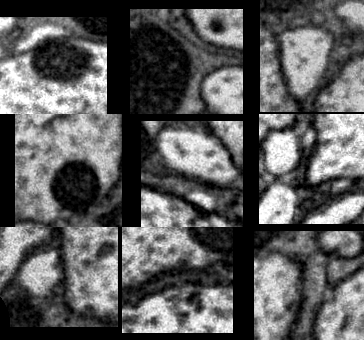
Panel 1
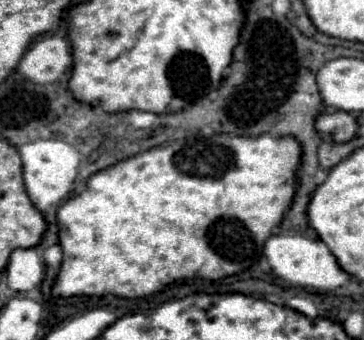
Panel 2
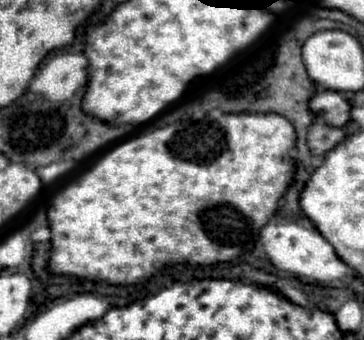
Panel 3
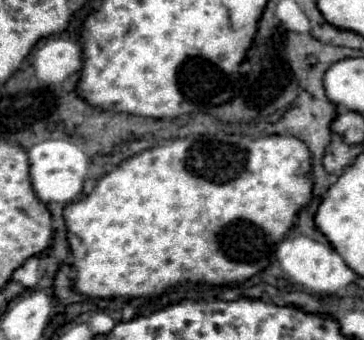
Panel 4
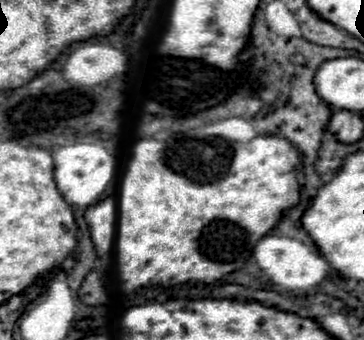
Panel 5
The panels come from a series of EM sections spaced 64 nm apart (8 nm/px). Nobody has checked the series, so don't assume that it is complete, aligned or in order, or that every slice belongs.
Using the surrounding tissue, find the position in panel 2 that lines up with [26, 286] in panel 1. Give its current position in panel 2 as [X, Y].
[29, 73]

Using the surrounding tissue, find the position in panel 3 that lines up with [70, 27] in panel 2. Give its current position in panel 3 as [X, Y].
[81, 43]

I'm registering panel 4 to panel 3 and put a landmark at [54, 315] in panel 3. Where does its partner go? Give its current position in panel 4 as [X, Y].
[67, 334]

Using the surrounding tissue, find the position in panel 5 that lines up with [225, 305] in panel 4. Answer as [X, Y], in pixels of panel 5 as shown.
[191, 302]

